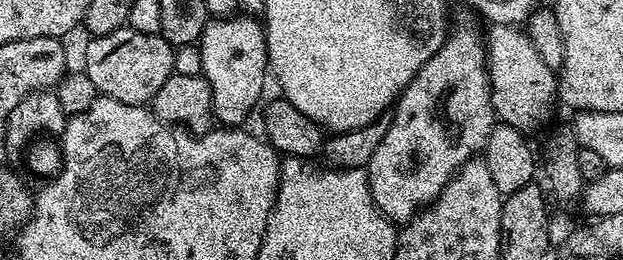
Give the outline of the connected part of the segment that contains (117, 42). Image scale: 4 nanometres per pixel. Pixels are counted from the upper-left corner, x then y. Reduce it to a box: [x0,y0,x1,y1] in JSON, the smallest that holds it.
[83,27,174,106]

